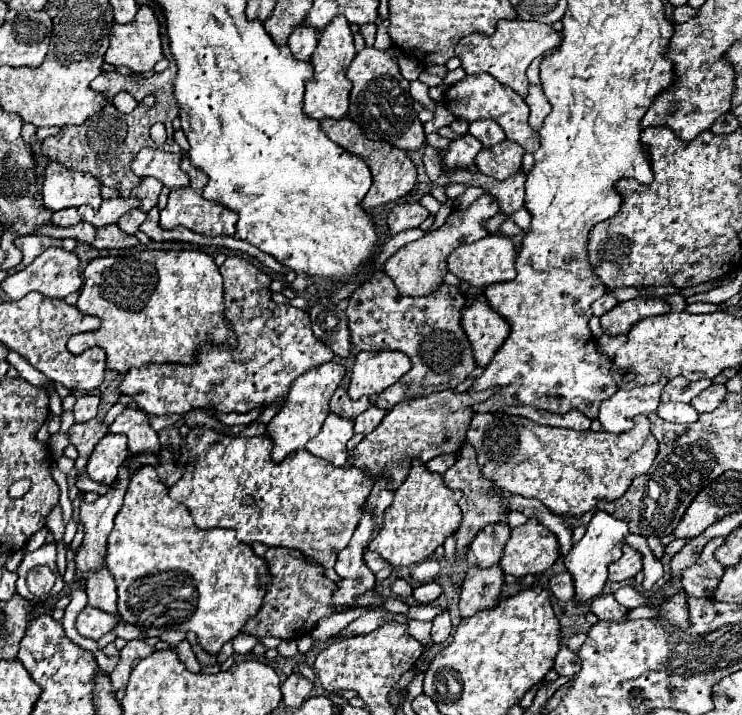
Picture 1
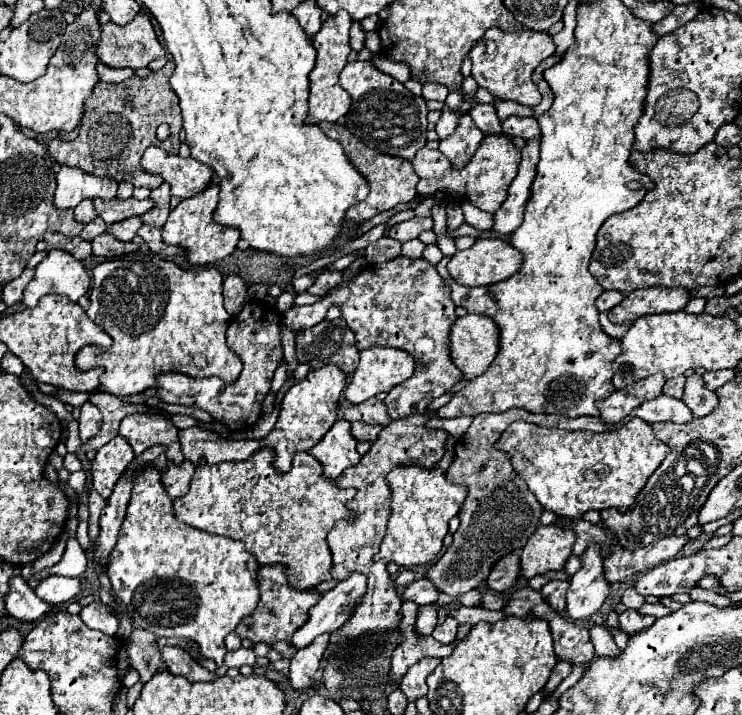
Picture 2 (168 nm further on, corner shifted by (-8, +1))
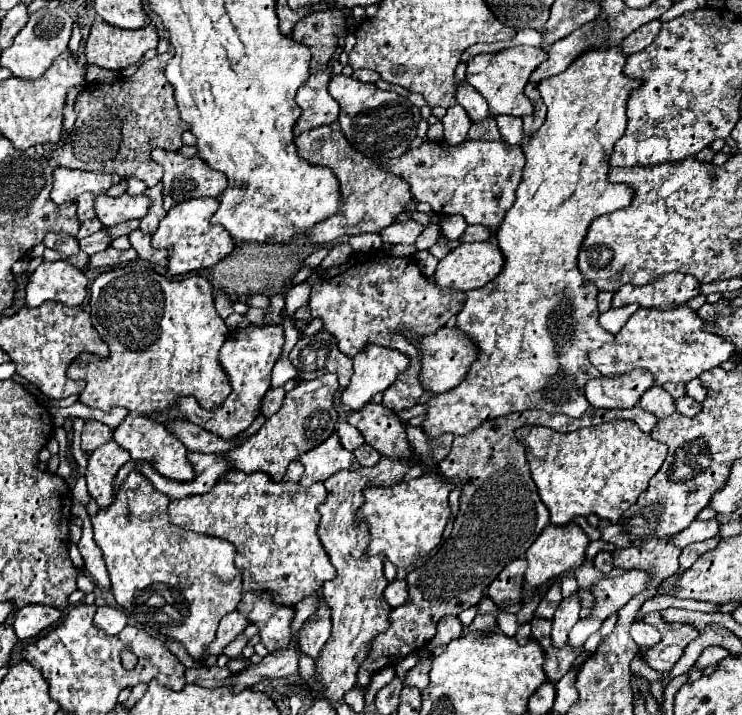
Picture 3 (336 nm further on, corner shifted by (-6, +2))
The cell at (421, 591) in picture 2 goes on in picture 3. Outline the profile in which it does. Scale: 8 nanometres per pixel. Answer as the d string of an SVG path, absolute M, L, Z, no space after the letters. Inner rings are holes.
M394 580L394 582L390 582L384 598L386 598L386 602L390 602L392 608L402 606L404 602L408 602L408 584L406 584L406 580Z

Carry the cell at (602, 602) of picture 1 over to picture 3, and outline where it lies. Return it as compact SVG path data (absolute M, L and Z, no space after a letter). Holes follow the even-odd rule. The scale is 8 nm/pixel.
M634 620L630 626L630 636L638 646L652 648L654 644L660 642L660 632L654 626L648 626L644 620Z

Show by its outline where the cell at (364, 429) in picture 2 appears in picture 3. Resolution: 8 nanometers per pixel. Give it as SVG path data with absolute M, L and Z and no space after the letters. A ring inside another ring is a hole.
M348 422L336 424L336 432L338 432L338 436L340 436L342 446L344 446L346 450L350 450L350 452L354 452L358 446L364 444L364 436L362 436L354 426L350 426Z

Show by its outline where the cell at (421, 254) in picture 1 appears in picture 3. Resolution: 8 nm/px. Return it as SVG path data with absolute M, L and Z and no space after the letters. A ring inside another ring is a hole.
M468 140L460 146L424 142L420 148L412 148L400 158L384 158L378 162L408 180L412 198L428 202L437 215L462 214L470 224L484 224L496 230L508 206L514 202L514 190L522 178L525 156L520 146L506 142Z

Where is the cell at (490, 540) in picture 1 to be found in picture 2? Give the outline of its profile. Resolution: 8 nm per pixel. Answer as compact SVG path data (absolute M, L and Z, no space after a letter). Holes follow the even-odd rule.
M510 553L506 555L502 561L496 563L496 567L492 569L490 577L488 577L488 587L496 593L506 593L510 591L516 581L518 581L518 573L520 573L520 553Z

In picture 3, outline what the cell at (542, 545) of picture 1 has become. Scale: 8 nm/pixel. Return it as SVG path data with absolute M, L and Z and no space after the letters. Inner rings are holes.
M548 524L542 530L542 534L536 538L536 542L526 552L526 560L528 560L528 570L524 574L526 588L538 588L544 582L548 582L550 578L554 578L554 576L558 576L570 568L580 566L584 562L584 550L586 550L588 542L590 542L588 536L576 524L568 524L568 526Z

